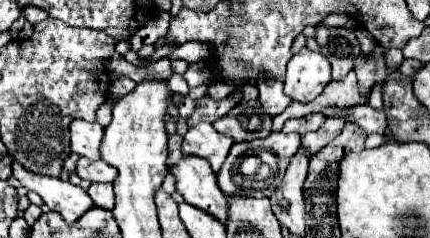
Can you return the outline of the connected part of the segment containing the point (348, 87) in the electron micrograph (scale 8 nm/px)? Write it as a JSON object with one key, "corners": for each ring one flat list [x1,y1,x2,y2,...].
{"corners":[[350,71,344,79,340,81,330,81,326,85,326,89,318,95,316,101,312,103,304,103,304,115,306,113,316,113,328,105,336,105,336,107,352,107,352,105,360,105,366,103,368,99,362,97,358,93,358,83,356,83,356,73]]}

